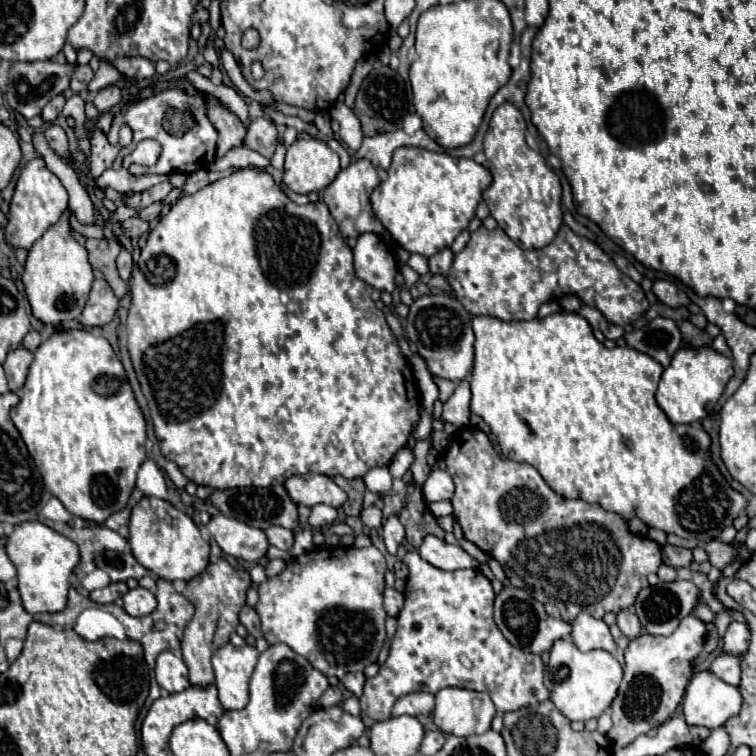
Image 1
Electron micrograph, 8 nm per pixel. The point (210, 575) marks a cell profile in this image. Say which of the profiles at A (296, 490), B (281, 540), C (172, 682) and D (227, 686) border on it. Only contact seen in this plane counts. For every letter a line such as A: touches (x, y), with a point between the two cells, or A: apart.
A: apart
B: apart
C: touches (187, 668)
D: touches (211, 658)

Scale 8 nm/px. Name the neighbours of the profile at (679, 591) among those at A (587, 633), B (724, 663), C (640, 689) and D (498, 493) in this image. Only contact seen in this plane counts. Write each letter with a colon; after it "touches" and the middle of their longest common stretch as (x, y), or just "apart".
A: apart
B: apart
C: touches (672, 631)
D: touches (637, 594)

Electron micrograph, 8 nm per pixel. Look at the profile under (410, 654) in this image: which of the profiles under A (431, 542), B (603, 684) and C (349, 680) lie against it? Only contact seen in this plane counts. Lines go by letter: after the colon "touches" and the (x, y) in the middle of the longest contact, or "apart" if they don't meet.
A: touches (439, 567)
B: touches (545, 684)
C: touches (362, 689)

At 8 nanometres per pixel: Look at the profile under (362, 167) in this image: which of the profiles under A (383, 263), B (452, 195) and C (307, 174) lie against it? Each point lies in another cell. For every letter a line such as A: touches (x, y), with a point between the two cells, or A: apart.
A: touches (370, 232)
B: touches (373, 210)
C: touches (332, 181)

